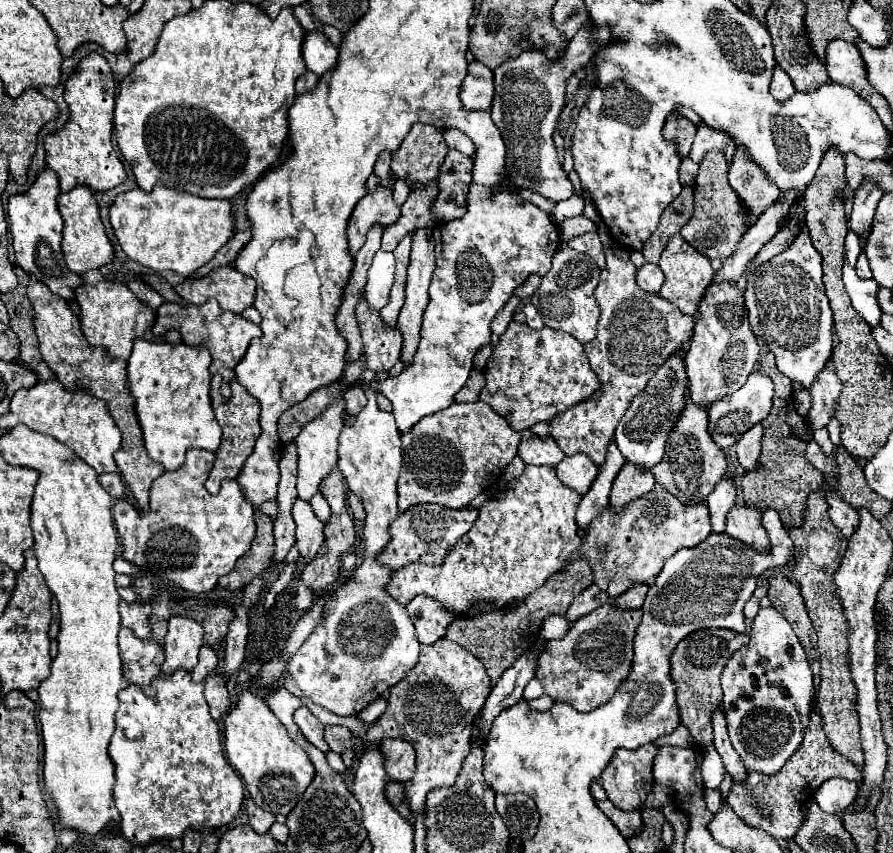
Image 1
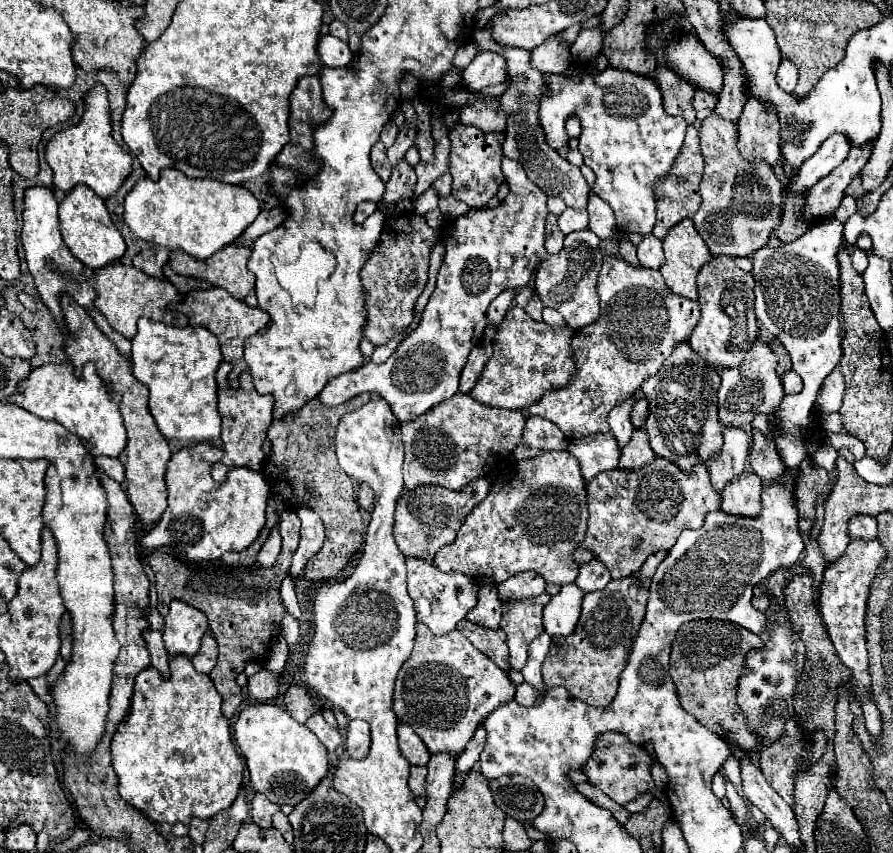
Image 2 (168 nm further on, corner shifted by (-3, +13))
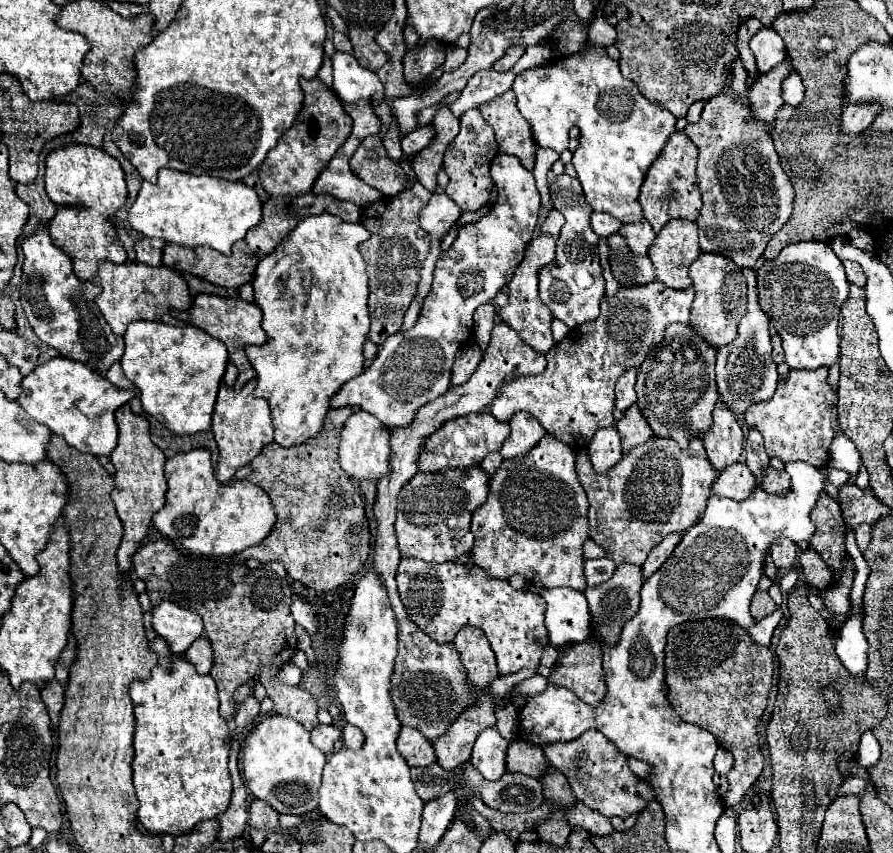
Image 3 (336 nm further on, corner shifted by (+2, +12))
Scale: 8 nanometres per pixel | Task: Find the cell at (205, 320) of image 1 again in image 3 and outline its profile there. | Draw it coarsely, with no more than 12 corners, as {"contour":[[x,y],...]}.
{"contour":[[195,295],[187,323],[225,343],[240,390],[265,343],[261,309],[239,297]]}

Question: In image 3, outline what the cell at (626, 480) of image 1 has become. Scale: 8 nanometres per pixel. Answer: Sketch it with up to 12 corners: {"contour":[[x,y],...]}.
{"contour":[[637,405],[615,423],[623,453],[653,437]]}

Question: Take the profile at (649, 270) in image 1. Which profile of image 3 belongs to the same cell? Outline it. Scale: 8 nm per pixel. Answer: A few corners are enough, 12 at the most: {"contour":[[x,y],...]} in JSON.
{"contour":[[645,219],[623,225],[629,249],[647,255],[655,233]]}

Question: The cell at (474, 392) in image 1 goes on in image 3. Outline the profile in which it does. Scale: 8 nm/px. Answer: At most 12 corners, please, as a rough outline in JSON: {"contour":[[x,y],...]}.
{"contour":[[477,343],[465,345],[453,363],[451,385],[463,385],[483,357]]}

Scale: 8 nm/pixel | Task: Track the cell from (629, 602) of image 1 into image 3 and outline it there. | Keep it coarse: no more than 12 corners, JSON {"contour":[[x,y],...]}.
{"contour":[[683,533],[665,537],[643,563],[649,579],[673,553]]}

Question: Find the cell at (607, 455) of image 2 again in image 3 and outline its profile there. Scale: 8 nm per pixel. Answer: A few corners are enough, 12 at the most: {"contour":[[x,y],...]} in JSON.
{"contour":[[599,429],[587,445],[597,473],[623,457],[617,429]]}

